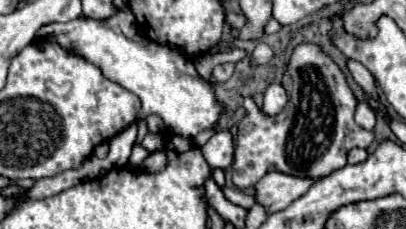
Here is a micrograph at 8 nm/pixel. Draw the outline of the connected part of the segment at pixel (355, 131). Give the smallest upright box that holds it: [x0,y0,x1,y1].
[230,42,372,190]

